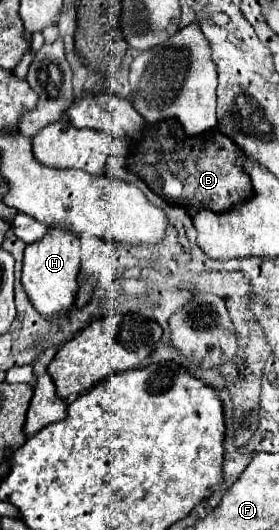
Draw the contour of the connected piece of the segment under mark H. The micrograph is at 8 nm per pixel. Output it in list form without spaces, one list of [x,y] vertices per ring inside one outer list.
[[[49,228],[43,242],[35,242],[25,248],[21,284],[29,302],[43,318],[57,318],[69,314],[77,294],[77,272],[79,272],[79,238],[63,232],[61,228]]]

